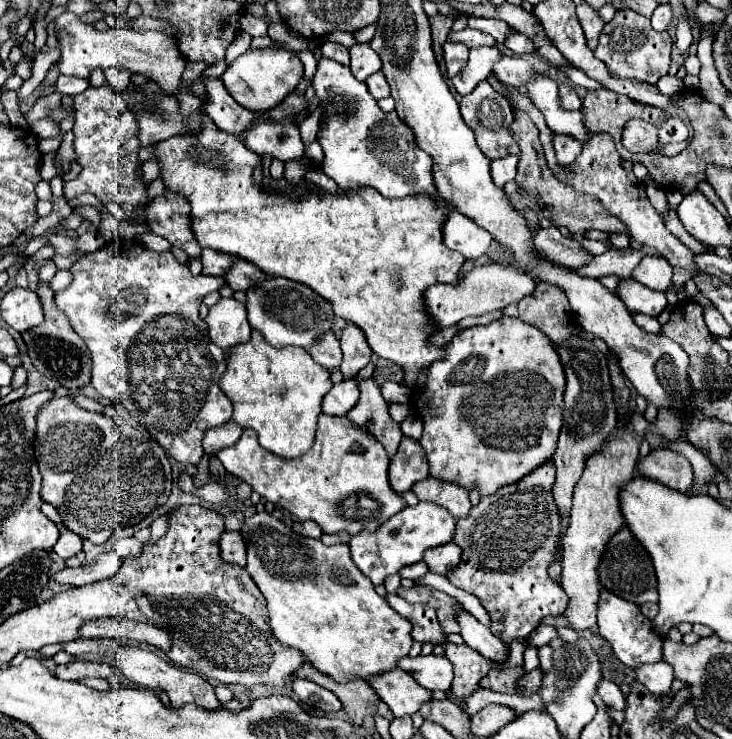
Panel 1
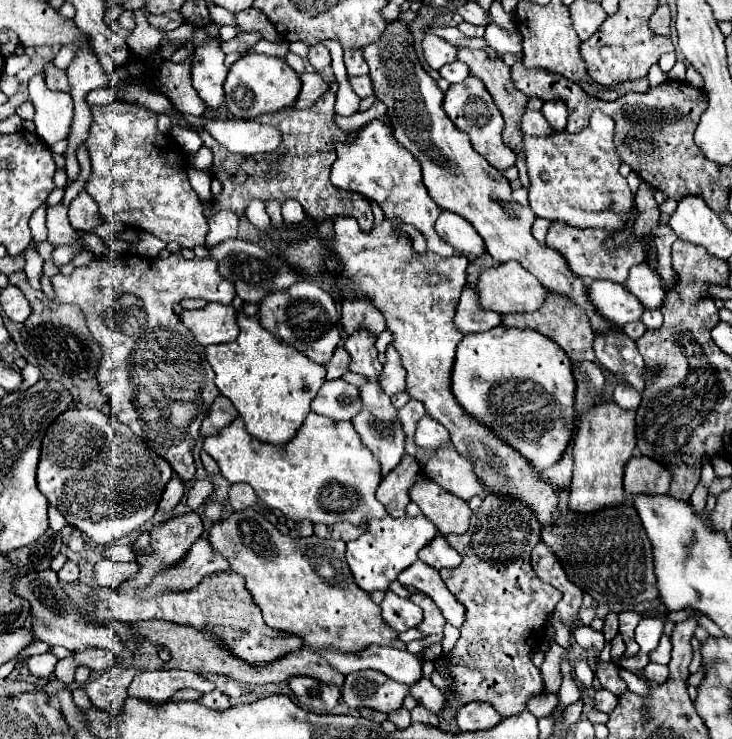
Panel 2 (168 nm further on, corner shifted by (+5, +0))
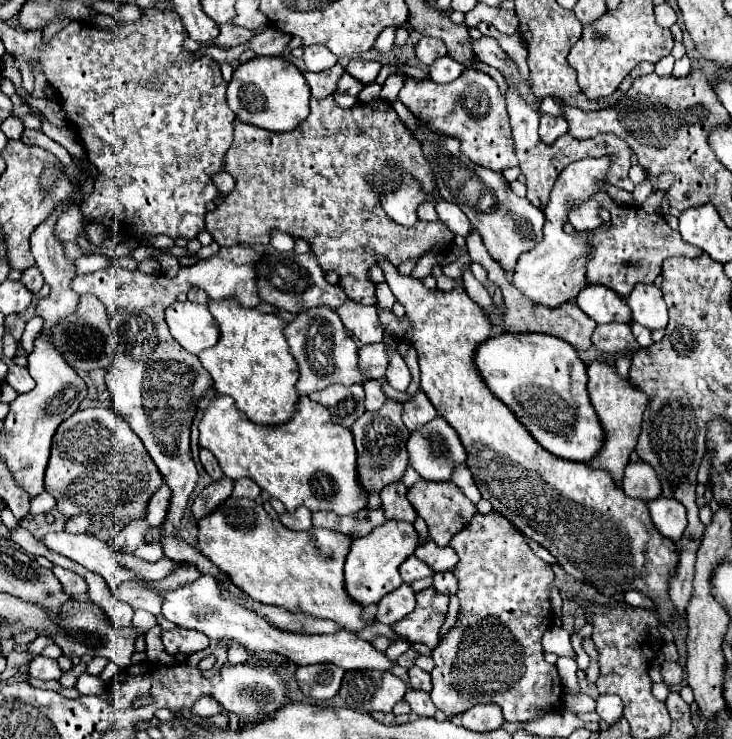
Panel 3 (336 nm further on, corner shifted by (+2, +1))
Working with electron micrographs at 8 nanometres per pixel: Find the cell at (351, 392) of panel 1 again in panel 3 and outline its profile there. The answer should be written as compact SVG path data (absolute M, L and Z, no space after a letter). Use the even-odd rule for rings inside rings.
M330 385L322 391L312 393L310 399L324 405L330 411L334 423L348 429L364 413L364 389L360 385Z

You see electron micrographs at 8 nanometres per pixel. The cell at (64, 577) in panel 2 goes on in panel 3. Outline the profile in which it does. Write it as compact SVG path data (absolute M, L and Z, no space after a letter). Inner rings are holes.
M54 567L52 571L54 571L56 579L60 581L62 591L64 591L68 597L76 597L76 595L88 593L88 585L86 585L86 581L84 581L80 575L76 575L76 573L68 571L68 569L62 569L62 567Z

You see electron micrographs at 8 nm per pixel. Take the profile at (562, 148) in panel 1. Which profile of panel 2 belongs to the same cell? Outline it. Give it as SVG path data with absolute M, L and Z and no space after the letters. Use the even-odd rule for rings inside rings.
M525 110L525 116L521 120L521 128L523 128L523 134L527 134L527 136L553 136L553 134L557 134L547 124L543 112L533 112L533 110Z

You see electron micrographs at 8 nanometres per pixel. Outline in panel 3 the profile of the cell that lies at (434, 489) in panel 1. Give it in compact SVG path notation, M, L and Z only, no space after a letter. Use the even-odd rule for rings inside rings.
M418 481L414 483L408 493L406 493L408 501L414 505L416 513L426 521L428 525L428 533L430 533L430 539L434 539L436 545L440 547L446 547L450 543L450 539L462 531L462 527L466 527L466 523L472 519L472 515L476 513L476 507L474 503L460 491L460 487L456 487L454 483L446 483L446 481L440 481L440 483L434 483L434 481Z

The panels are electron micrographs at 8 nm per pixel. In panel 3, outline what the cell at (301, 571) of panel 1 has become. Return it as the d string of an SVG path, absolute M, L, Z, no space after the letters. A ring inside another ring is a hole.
M228 497L216 511L198 519L196 525L200 553L218 565L230 581L254 601L332 619L346 631L366 627L360 617L362 607L354 603L344 589L342 567L350 549L346 535L318 527L310 531L290 531L280 521L274 521L262 505L246 497Z

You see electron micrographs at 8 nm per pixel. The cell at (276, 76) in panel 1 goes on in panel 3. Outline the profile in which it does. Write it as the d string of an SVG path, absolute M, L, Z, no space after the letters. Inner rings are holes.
M254 57L248 63L238 65L234 69L232 81L228 83L228 107L234 111L234 115L240 121L250 123L260 129L266 129L266 131L276 131L276 133L292 131L310 113L308 103L310 103L310 89L308 89L304 75L300 73L300 69L296 65L292 65L280 57Z

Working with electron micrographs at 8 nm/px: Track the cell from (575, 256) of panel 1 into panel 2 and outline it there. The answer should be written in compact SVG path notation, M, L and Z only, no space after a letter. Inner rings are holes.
M553 222L549 232L547 232L547 238L545 238L545 244L553 250L559 250L563 254L563 258L567 260L569 268L577 274L577 276L589 276L589 278L601 278L601 280L611 280L611 282L619 282L623 284L629 276L629 268L635 266L635 264L641 264L645 262L645 254L643 254L643 248L641 248L641 242L633 244L631 248L625 248L625 246L617 246L615 250L607 250L603 248L603 240L609 236L611 232L607 230L595 230L595 228L587 228L587 230L581 230L581 228L573 228L573 226L567 226L563 222Z

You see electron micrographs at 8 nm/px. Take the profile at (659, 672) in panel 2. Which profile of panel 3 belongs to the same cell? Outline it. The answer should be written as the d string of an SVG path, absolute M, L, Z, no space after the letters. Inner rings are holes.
M664 663L662 665L662 677L664 677L664 683L678 685L684 681L684 671L678 663Z

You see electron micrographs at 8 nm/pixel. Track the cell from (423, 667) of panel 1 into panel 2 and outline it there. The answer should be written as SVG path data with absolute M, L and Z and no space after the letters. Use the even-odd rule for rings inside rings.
M369 646L359 656L339 654L331 650L325 650L321 656L325 656L325 660L343 674L373 668L407 686L415 684L423 676L423 664L425 664L423 658L417 658L407 650L381 648L381 646Z

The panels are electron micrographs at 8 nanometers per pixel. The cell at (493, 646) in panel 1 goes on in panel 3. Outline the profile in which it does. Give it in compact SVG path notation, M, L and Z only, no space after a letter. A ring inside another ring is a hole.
M410 555L402 565L400 565L400 575L406 583L412 583L416 579L422 577L430 577L434 575L434 571L430 571L430 567L426 567L426 563L422 563L416 555Z

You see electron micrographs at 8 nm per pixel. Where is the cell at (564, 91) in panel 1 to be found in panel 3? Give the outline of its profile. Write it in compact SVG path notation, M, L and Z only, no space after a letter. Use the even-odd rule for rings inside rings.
M542 113L538 133L540 133L540 139L544 139L544 143L554 143L566 131L568 131L568 123L564 117L552 117Z

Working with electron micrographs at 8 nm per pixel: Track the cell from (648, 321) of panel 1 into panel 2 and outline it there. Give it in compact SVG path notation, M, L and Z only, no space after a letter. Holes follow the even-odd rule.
M631 322L631 324L625 324L625 326L623 326L623 332L625 332L629 338L633 338L633 340L641 338L645 330L647 330L647 328L645 328L643 322Z

